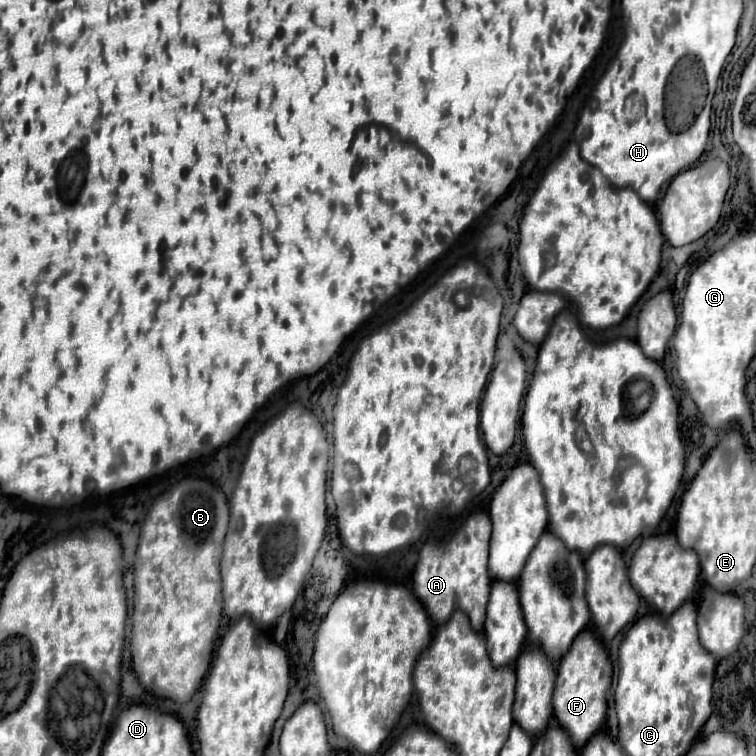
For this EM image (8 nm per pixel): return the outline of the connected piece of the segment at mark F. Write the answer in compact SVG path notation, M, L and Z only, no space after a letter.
M582 631L576 639L574 645L570 647L570 653L562 657L558 665L558 677L554 685L554 717L558 719L560 727L566 729L566 733L572 739L574 749L582 749L586 741L594 733L598 733L604 723L606 723L606 693L612 683L612 663L608 663L608 655L594 631Z

